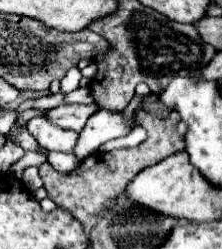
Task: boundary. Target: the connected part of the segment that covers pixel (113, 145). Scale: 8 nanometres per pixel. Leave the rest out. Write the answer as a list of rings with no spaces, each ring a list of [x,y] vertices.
[[[136,126],[130,130],[130,134],[122,136],[122,138],[114,138],[114,140],[108,140],[104,142],[102,150],[104,152],[112,152],[112,150],[118,150],[118,148],[134,148],[138,144],[142,144],[146,138],[146,130],[142,126]]]

